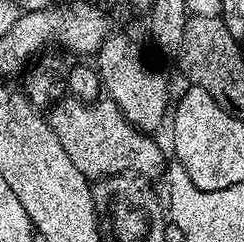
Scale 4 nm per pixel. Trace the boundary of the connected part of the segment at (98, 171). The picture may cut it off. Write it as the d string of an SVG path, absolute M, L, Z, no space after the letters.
M74 97L59 98L49 108L48 122L60 145L64 145L64 153L72 157L72 165L91 181L109 175L154 175L162 167L157 141L130 123L112 98L102 97L89 105Z

